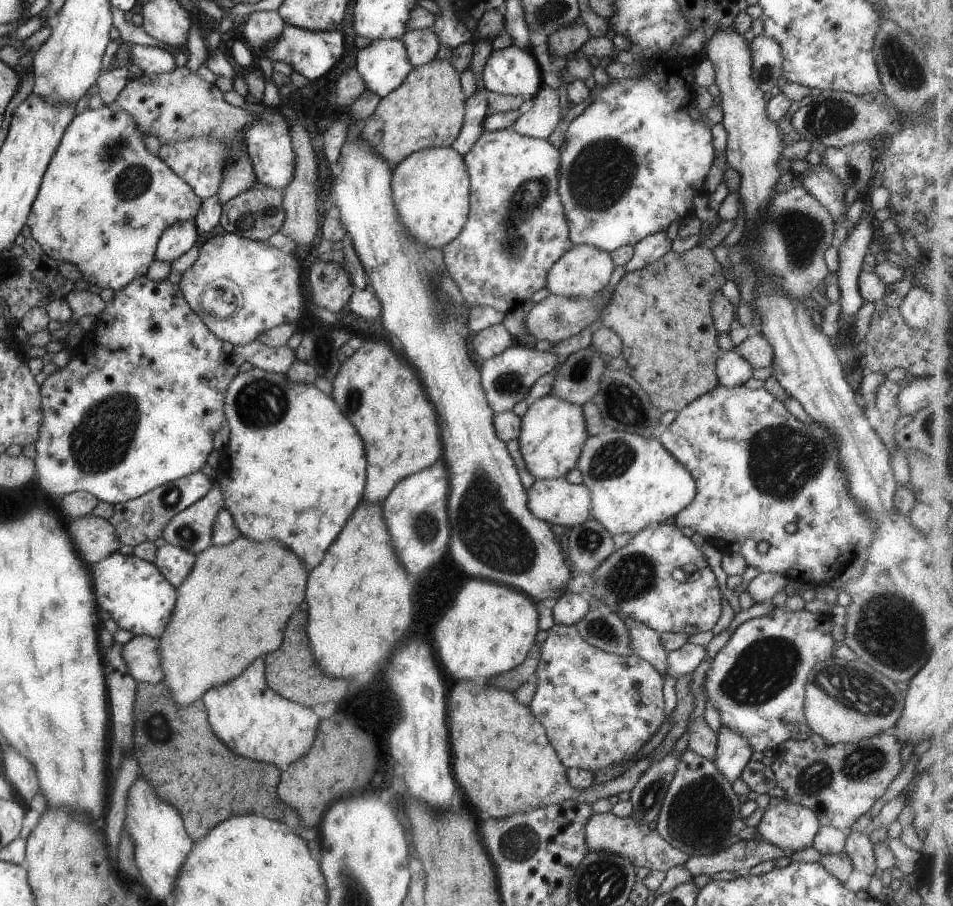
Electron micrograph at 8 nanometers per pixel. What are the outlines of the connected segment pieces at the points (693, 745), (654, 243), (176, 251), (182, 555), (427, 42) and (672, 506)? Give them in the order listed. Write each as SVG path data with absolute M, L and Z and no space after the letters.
M704 718L691 719L682 744L692 752L713 761L717 749L717 733L707 725Z
M666 231L648 235L635 244L634 254L624 266L626 272L641 269L643 266L649 265L650 262L664 257L667 252L671 251L671 246L672 241L666 236Z
M194 219L175 222L166 228L159 238L155 258L172 263L173 260L188 252L200 239Z
M160 542L153 563L172 586L179 587L195 565L195 554L180 546Z
M410 29L401 36L401 39L404 41L413 68L437 57L440 42L438 35L432 29Z
M610 428L586 439L577 466L583 474L583 484L591 494L589 518L601 522L613 535L629 532L635 535L643 528L662 524L676 516L692 502L696 483L688 469L656 438L646 438L627 432L610 432Z

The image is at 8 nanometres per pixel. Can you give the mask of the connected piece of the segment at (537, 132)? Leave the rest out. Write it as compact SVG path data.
M542 84L529 107L513 122L510 127L521 135L547 139L560 121L560 99L556 89Z

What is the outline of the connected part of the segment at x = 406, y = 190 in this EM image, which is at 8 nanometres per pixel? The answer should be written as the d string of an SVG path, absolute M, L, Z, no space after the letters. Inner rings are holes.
M452 147L413 152L393 168L391 185L395 208L415 241L442 248L462 232L471 207L471 178L463 156Z

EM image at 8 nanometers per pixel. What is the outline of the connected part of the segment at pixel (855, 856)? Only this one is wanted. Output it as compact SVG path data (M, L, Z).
M848 830L845 851L850 855L853 862L853 870L864 872L873 876L876 872L876 857L874 847L868 831Z

